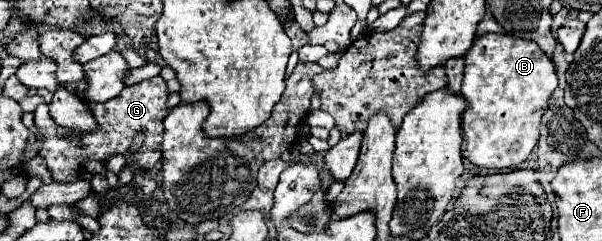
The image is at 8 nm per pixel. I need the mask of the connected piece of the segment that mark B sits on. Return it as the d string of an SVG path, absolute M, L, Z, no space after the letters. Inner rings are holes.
M486 33L478 37L464 57L464 79L460 93L464 95L468 105L462 113L462 157L484 169L516 169L522 161L526 161L526 157L538 143L540 119L548 107L548 99L554 93L556 85L558 79L554 63L536 43L522 37L498 33Z

